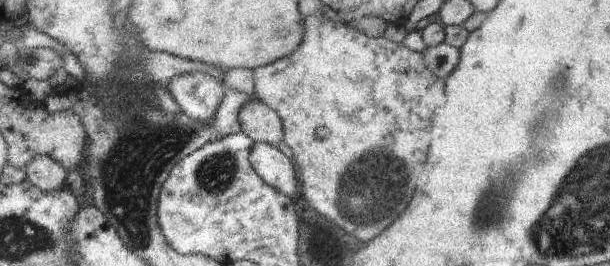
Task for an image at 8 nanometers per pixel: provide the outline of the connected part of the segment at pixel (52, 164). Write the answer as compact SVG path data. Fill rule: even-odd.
M37 155L27 165L25 172L29 181L43 191L57 191L66 186L68 171L51 155Z

